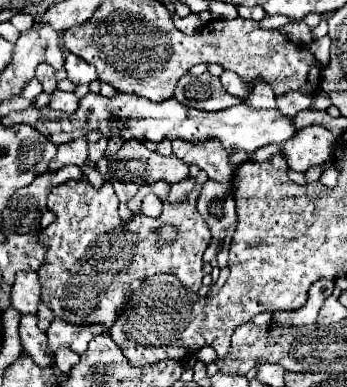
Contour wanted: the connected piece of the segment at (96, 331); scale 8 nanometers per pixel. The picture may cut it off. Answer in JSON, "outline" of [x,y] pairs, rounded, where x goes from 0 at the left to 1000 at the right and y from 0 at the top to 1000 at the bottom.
{"outline":[[[156,824],[133,855],[138,871],[138,912],[156,917],[179,891],[207,902],[213,912],[242,912],[254,886],[294,860],[294,840],[271,840],[271,850],[225,850],[219,840],[190,840],[190,829]]]}

